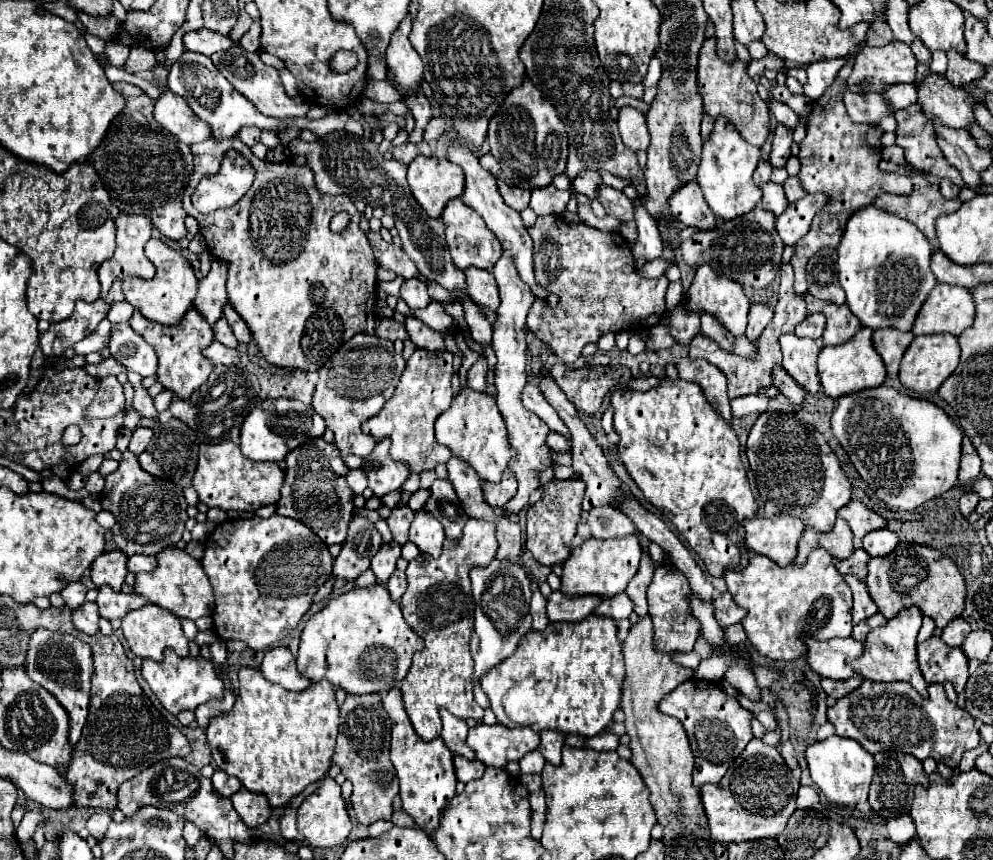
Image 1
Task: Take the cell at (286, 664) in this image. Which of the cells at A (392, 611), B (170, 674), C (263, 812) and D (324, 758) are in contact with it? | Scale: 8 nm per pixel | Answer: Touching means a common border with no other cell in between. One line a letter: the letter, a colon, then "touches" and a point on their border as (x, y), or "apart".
A: touches (301, 673)
B: apart
C: apart
D: touches (281, 685)

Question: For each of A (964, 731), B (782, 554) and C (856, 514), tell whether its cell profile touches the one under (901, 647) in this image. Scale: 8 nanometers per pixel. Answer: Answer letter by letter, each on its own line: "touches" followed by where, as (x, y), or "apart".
A: touches (903, 681)
B: apart
C: apart

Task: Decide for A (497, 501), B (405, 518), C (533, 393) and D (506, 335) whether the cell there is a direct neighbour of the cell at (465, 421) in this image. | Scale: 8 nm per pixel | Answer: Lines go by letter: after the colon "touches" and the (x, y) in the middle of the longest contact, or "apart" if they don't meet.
A: touches (495, 481)
B: apart
C: apart
D: touches (506, 432)

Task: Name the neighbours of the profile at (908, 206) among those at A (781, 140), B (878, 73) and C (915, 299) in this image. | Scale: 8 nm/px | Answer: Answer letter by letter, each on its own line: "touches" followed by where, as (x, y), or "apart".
A: apart
B: apart
C: touches (906, 220)

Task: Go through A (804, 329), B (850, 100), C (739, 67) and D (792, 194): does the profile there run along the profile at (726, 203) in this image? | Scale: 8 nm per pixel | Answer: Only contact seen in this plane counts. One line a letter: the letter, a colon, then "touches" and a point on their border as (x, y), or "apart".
A: apart
B: apart
C: touches (738, 130)
D: apart

